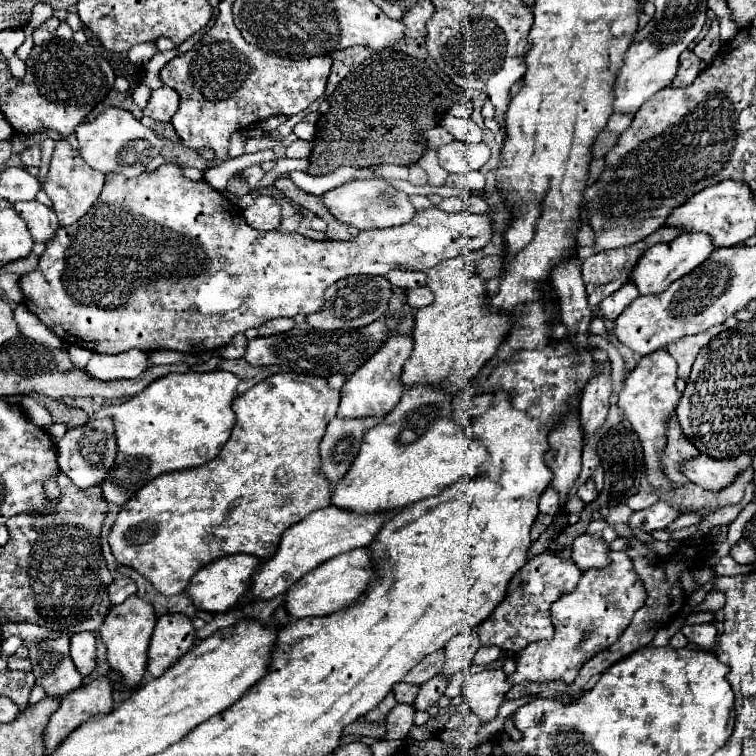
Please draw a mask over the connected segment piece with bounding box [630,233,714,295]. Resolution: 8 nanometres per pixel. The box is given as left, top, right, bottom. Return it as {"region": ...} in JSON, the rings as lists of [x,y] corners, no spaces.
{"region":[[[682,233],[674,241],[658,243],[650,247],[642,255],[642,261],[638,261],[638,265],[634,267],[634,273],[630,273],[630,283],[638,287],[640,295],[658,295],[666,291],[668,285],[672,285],[676,279],[684,277],[700,263],[704,263],[712,251],[714,251],[714,245],[706,233]]]}

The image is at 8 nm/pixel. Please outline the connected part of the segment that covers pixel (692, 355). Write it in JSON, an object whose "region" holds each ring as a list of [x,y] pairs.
{"region":[[[714,325],[708,331],[702,331],[702,333],[696,333],[696,335],[686,335],[678,341],[672,341],[672,345],[666,347],[668,353],[678,361],[678,377],[680,379],[684,379],[684,381],[688,379],[692,363],[694,363],[698,351],[702,347],[706,347],[710,343],[710,339],[720,335],[724,329],[726,329],[724,325]]]}

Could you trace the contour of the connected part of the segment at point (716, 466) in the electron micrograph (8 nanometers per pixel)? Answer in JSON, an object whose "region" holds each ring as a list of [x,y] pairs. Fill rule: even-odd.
{"region":[[[700,453],[698,457],[682,461],[682,473],[686,475],[688,481],[704,489],[718,491],[730,485],[736,479],[736,475],[750,463],[752,463],[750,453],[744,453],[742,457],[732,457],[726,461],[714,461],[714,457],[706,457],[704,453]]]}

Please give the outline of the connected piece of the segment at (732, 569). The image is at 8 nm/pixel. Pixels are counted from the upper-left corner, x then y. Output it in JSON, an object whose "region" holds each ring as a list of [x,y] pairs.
{"region":[[[727,555],[726,557],[722,558],[717,565],[712,566],[712,569],[716,578],[720,576],[735,576],[750,573],[751,564],[738,564],[732,557]]]}

